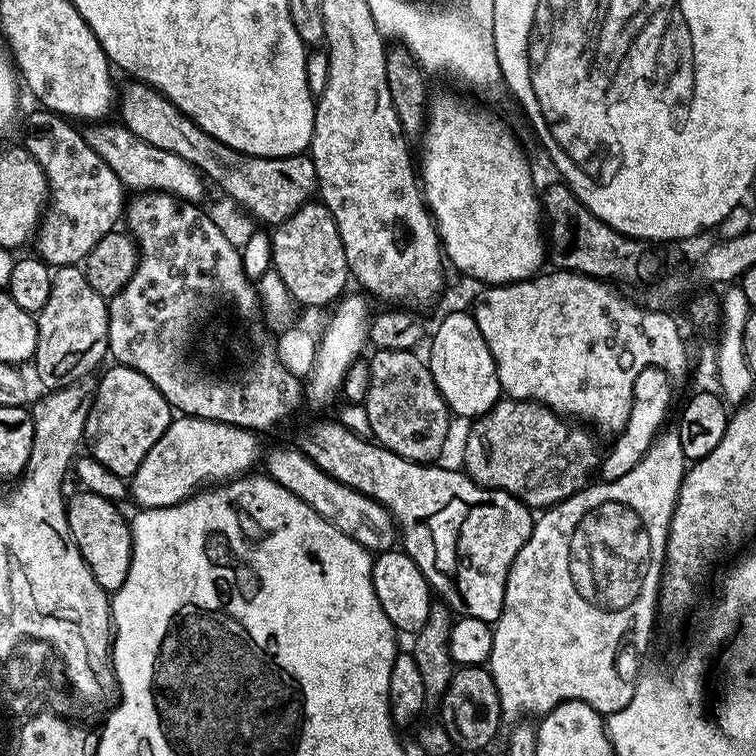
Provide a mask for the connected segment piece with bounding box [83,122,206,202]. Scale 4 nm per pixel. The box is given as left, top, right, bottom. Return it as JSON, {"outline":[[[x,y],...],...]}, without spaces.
{"outline":[[[92,122],[83,129],[84,140],[114,170],[125,189],[136,194],[145,192],[165,192],[168,196],[176,196],[179,200],[200,202],[204,196],[205,177],[186,158],[178,158],[178,154],[170,154],[170,150],[158,150],[158,146],[150,146],[142,142],[123,123]]]}

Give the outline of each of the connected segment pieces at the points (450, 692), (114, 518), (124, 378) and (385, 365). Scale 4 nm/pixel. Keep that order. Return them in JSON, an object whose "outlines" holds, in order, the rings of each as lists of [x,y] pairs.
{"outlines":[[[[460,666],[453,671],[450,686],[438,705],[439,723],[444,725],[457,749],[480,752],[496,736],[502,725],[500,699],[491,671],[484,666]]],[[[85,490],[78,491],[76,497],[67,501],[70,534],[86,562],[90,566],[90,574],[94,574],[94,582],[102,586],[110,594],[115,594],[126,582],[126,574],[132,561],[132,530],[129,521],[119,512],[113,501]]],[[[112,366],[112,369],[95,385],[88,421],[84,427],[84,440],[90,455],[114,474],[131,478],[142,466],[142,458],[150,454],[150,446],[162,438],[174,419],[174,410],[166,402],[164,395],[138,370],[123,366]]],[[[375,349],[368,360],[370,370],[369,389],[366,390],[366,398],[363,408],[366,410],[368,419],[367,431],[371,439],[377,444],[381,444],[386,450],[398,454],[402,458],[412,460],[416,464],[431,465],[440,456],[440,451],[444,448],[444,443],[448,440],[448,403],[442,398],[434,378],[430,374],[428,365],[423,355],[416,356],[415,351],[406,350],[382,350]]]]}

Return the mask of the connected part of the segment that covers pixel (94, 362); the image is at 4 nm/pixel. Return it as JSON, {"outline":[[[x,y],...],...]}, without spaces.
{"outline":[[[69,266],[67,268],[56,268],[52,274],[52,289],[50,290],[50,298],[46,298],[46,306],[36,316],[36,329],[38,330],[38,342],[36,343],[36,355],[34,357],[34,365],[36,364],[36,376],[45,385],[45,389],[65,388],[71,384],[77,384],[79,380],[91,377],[92,371],[103,362],[104,356],[109,355],[108,351],[108,305],[105,297],[98,294],[98,290],[94,290],[94,286],[90,286],[90,282],[86,282],[86,274],[83,267]]]}

